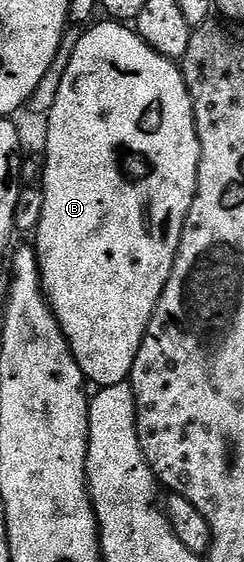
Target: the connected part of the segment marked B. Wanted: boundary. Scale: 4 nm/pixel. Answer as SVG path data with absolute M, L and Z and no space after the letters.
M104 19L101 25L96 25L93 29L88 29L76 41L76 46L72 49L72 54L66 57L64 61L64 74L58 83L58 91L54 99L54 107L46 114L48 121L48 142L44 145L44 202L40 205L40 222L36 225L36 242L34 248L36 251L36 262L40 265L40 288L44 290L44 296L48 298L48 304L52 306L52 314L55 315L57 323L60 324L60 330L64 332L64 337L68 341L69 347L72 348L74 359L78 363L80 370L84 372L85 378L89 382L93 381L93 386L103 387L106 385L123 385L131 378L132 368L134 367L134 359L140 350L142 339L148 330L150 319L154 315L156 305L160 301L162 291L166 287L166 283L170 279L170 271L172 264L176 258L176 252L180 246L180 236L184 230L184 220L192 206L192 200L196 197L196 180L198 179L198 163L200 162L200 140L196 134L196 120L192 111L192 100L188 94L188 88L184 82L184 74L181 66L177 64L173 58L164 57L158 51L154 51L154 47L150 47L139 35L135 28L129 27L127 24L121 23L116 19Z

